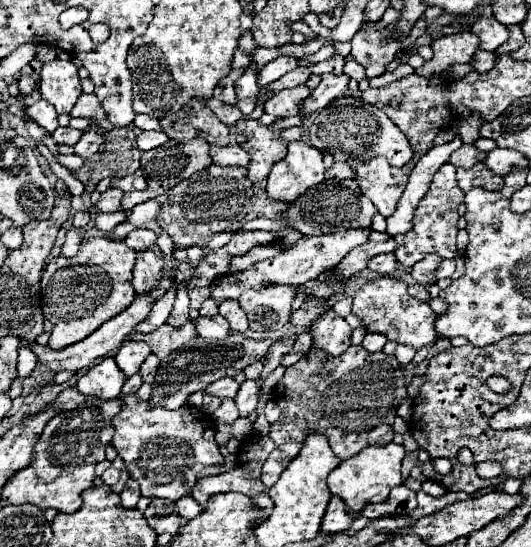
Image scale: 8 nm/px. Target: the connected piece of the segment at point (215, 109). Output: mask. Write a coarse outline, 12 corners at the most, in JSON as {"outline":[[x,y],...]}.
{"outline":[[216,99],[206,105],[224,125],[242,119],[238,107],[224,105]]}

